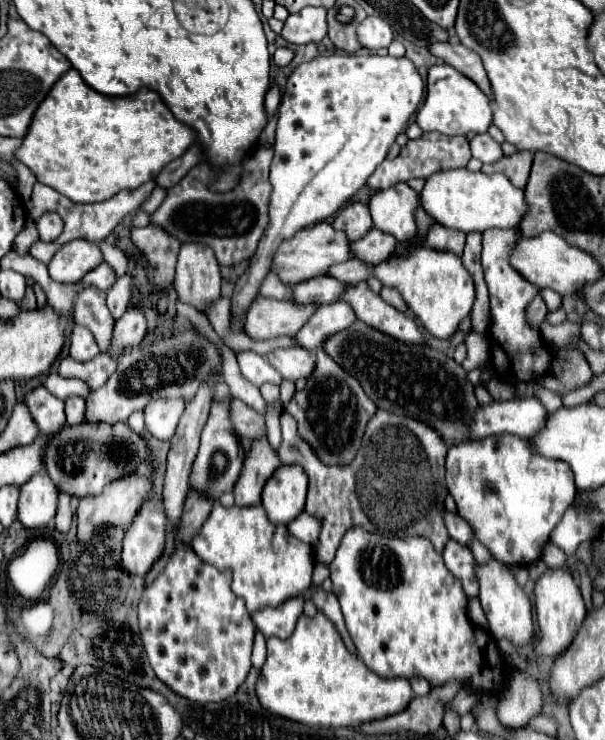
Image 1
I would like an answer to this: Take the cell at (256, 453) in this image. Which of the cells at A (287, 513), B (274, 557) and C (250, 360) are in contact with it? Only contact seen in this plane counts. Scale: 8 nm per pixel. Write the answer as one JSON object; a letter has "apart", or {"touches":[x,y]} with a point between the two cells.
{"A":{"touches":[265,482]},"B":{"touches":[247,505]},"C":"apart"}

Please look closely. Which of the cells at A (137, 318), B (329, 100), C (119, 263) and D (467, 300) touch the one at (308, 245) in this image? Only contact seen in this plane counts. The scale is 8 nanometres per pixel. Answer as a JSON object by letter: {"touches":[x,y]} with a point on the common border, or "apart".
{"A":"apart","B":{"touches":[293,235]},"C":"apart","D":{"touches":[339,263]}}

